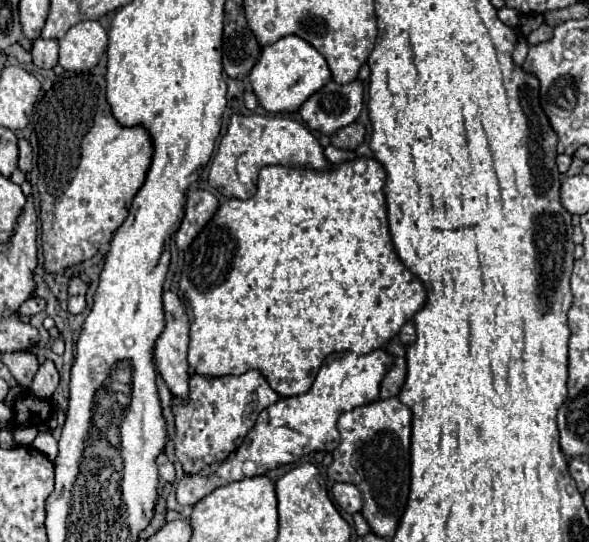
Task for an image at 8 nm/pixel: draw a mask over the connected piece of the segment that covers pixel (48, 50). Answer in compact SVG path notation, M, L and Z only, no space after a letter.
M35 39L33 41L31 55L33 55L33 63L39 69L53 69L57 65L57 53L59 53L59 47L55 39L49 39L49 41Z

